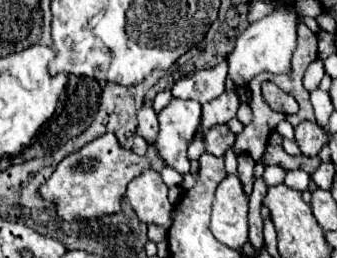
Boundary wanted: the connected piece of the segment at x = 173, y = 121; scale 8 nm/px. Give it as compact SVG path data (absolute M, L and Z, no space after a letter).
M171 99L171 103L159 113L159 137L157 149L169 167L181 173L189 173L187 145L193 139L201 121L201 105L193 99Z

